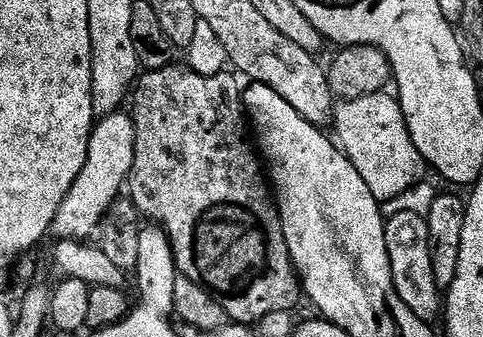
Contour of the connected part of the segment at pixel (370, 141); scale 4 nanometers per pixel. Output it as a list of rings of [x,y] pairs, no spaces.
[[[384,91],[361,99],[339,101],[333,109],[333,130],[335,129],[334,136],[337,138],[338,148],[350,159],[357,175],[361,175],[361,179],[365,181],[365,187],[369,187],[375,200],[380,203],[393,199],[409,191],[414,185],[420,184],[424,180],[423,169],[425,170],[423,157],[420,156],[417,147],[413,147],[413,139],[407,130],[399,102],[389,94],[390,92]]]

